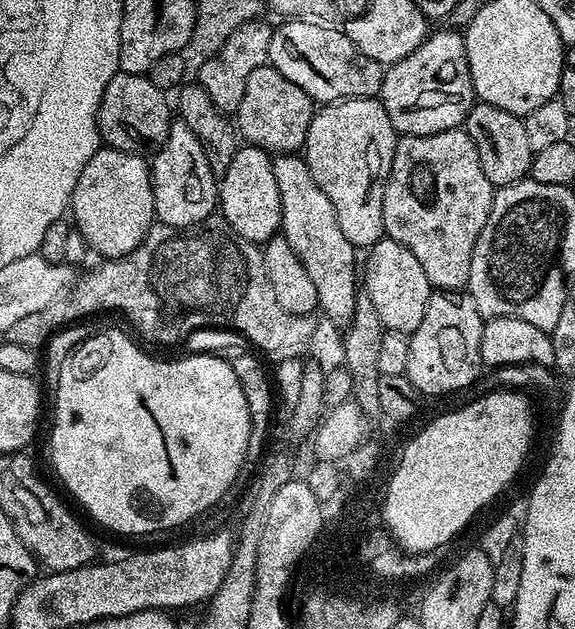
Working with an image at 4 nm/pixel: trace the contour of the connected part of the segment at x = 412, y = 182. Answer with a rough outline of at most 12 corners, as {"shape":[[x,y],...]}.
{"shape":[[463,128],[401,136],[385,234],[463,290],[494,186]]}

